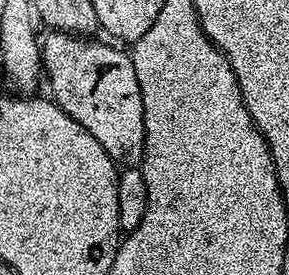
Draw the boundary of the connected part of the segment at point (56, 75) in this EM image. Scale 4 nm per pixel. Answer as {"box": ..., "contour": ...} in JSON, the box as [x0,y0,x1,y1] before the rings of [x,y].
{"box":[41,30,145,167],"contour":[[[62,30],[46,33],[41,42],[41,65],[47,75],[48,93],[52,101],[57,103],[75,124],[83,124],[99,144],[103,144],[103,152],[111,156],[111,160],[122,167],[137,166],[145,155],[145,125],[143,124],[143,92],[139,92],[139,76],[135,76],[135,64],[128,53],[125,54],[120,45],[108,41],[96,42],[96,37],[79,34],[64,34]]]}

